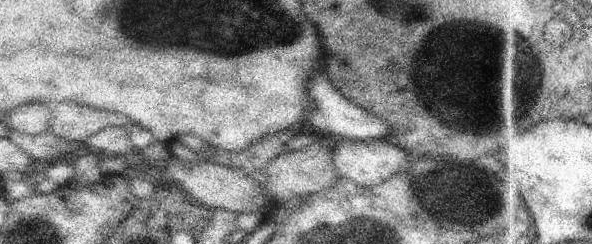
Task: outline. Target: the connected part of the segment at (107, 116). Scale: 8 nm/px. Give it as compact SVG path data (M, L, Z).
M71 101L56 104L53 108L52 131L70 142L86 143L89 137L108 127L121 126L128 132L135 123L127 115L77 105Z

